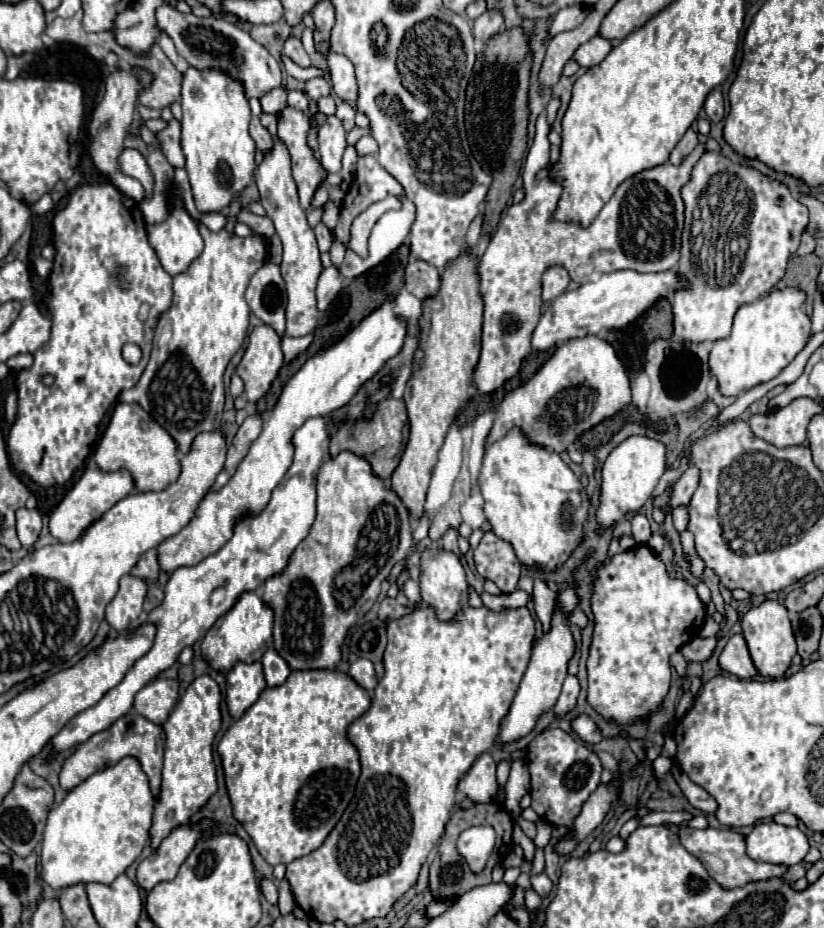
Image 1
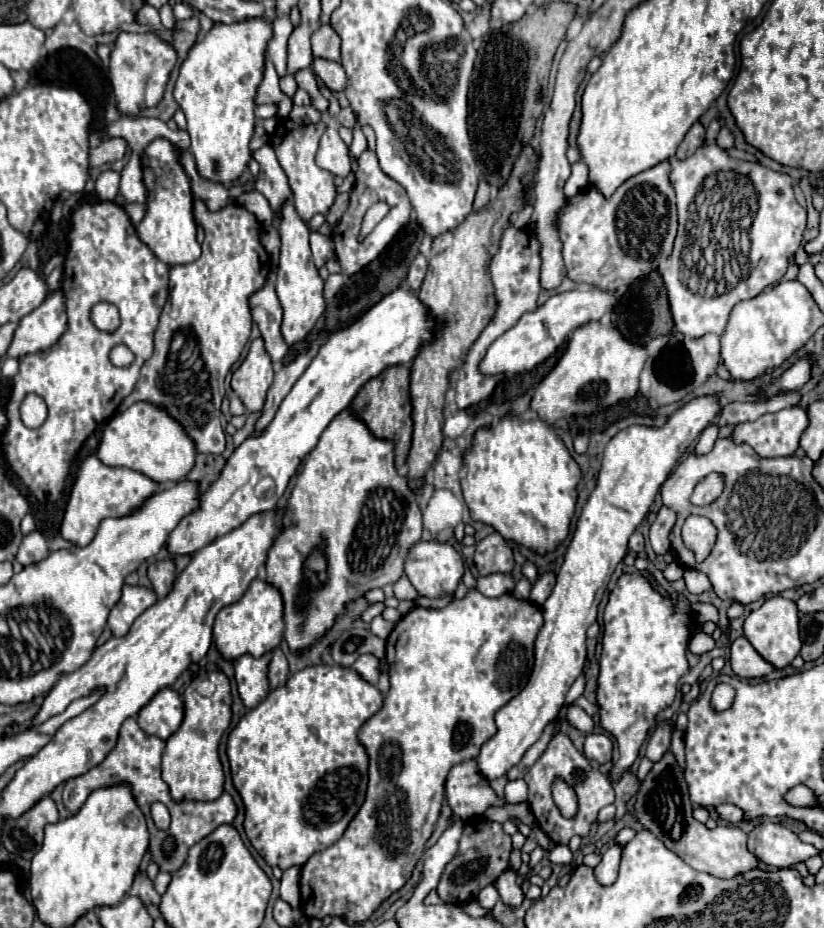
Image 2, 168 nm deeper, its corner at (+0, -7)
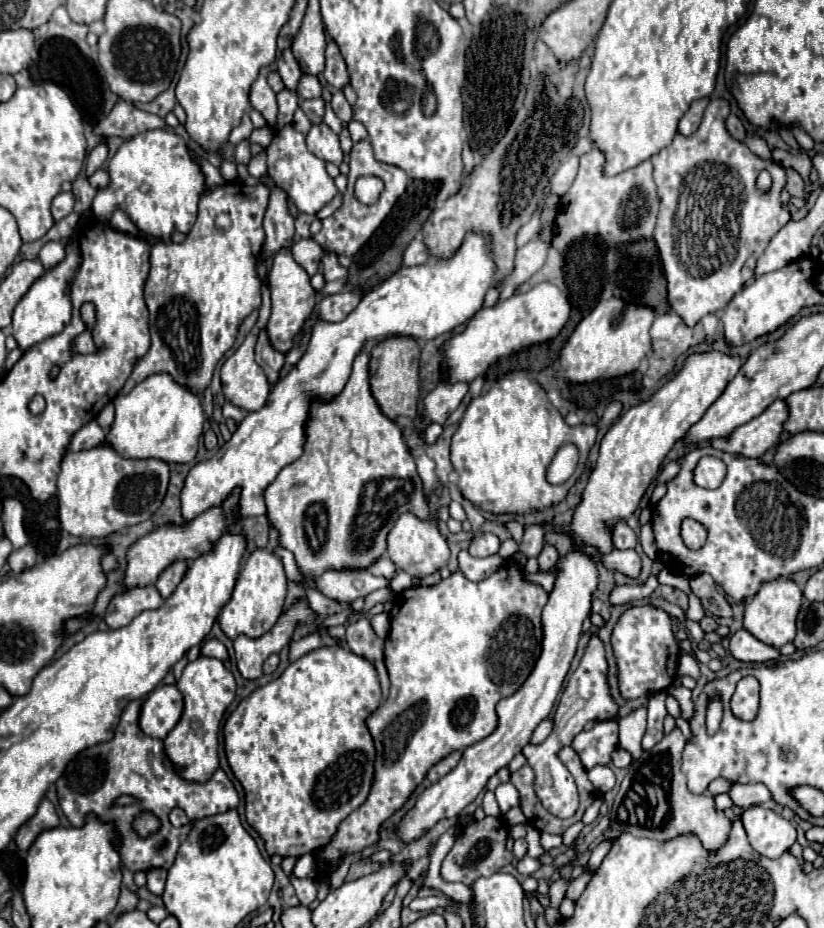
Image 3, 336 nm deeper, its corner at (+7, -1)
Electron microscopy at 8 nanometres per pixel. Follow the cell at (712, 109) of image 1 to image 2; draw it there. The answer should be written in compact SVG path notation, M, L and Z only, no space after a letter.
M712 120L704 136L706 144L702 144L690 158L668 158L670 186L676 192L678 204L678 234L672 254L666 260L666 268L662 270L662 278L668 288L676 330L690 338L700 338L708 332L722 334L728 314L738 302L754 298L766 286L780 282L792 256L800 248L806 230L806 210L794 198L792 178L766 166L732 158L716 144L718 130L718 120Z

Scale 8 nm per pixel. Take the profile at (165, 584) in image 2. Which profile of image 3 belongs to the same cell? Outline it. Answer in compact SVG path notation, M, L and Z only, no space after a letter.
M175 560L171 566L167 566L167 568L159 574L159 578L155 580L155 588L159 590L159 594L161 594L163 598L169 598L169 596L173 594L173 590L175 590L177 584L181 582L185 570L187 570L187 562L185 562L185 560Z

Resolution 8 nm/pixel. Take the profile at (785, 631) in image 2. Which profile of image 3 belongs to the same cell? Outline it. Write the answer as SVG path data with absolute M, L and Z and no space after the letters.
M771 580L761 586L761 590L755 594L755 598L747 604L745 616L743 616L743 628L751 632L761 642L781 648L787 642L793 642L795 638L795 620L801 606L801 590L793 580Z

